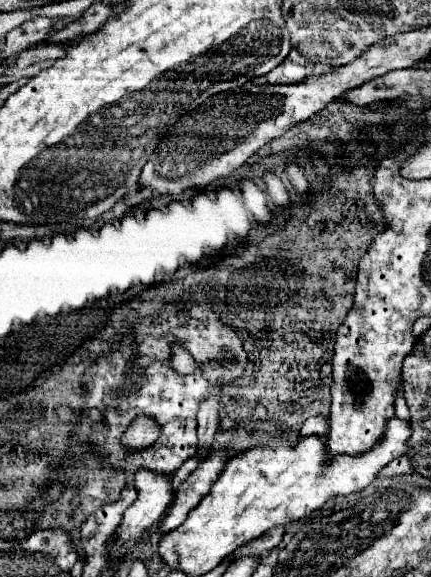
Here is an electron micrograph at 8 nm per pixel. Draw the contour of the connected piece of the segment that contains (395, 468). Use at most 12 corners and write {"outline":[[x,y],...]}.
{"outline":[[407,455],[393,459],[379,477],[415,473]]}

